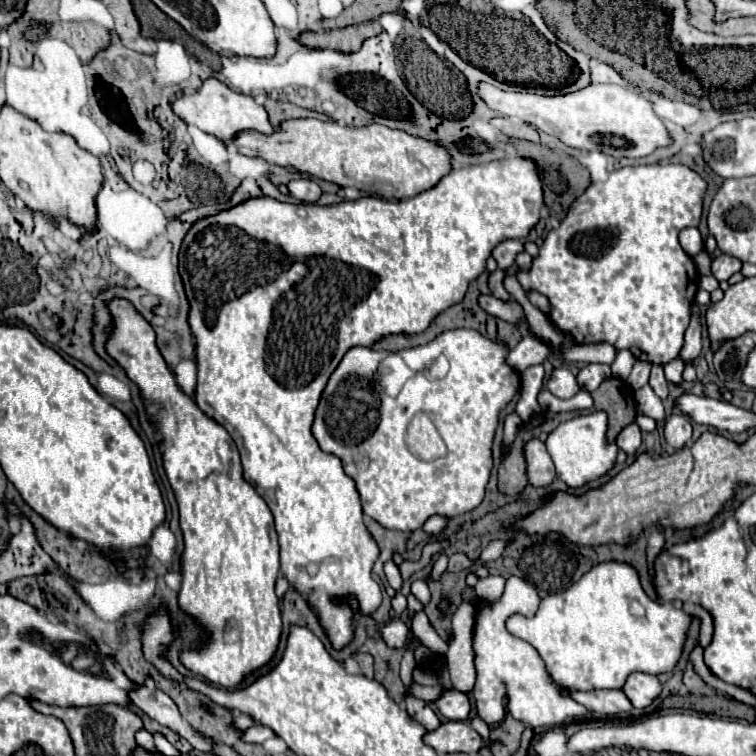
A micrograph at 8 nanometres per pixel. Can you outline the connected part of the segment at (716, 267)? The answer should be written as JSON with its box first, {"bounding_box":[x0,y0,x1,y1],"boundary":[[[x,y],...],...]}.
{"bounding_box":[711,253,741,281],"boundary":[[[725,253],[721,255],[715,255],[713,261],[711,261],[711,275],[717,279],[717,281],[727,281],[733,273],[737,273],[741,269],[741,261],[735,259],[735,257],[729,257]]]}

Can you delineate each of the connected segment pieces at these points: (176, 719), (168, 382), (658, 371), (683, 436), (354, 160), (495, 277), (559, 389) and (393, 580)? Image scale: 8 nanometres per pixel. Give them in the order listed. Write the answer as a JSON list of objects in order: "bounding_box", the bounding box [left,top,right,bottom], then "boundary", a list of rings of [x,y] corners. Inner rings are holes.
[{"bounding_box":[129,679,211,751],"boundary":[[[147,679],[145,685],[135,685],[135,689],[129,691],[129,699],[143,713],[147,713],[151,719],[159,721],[161,725],[173,729],[183,739],[187,739],[195,749],[211,751],[209,743],[181,717],[173,699],[169,695],[165,695],[163,691],[159,691],[151,679]]]},{"bounding_box":[107,297,281,689],"boundary":[[[115,297],[109,301],[111,313],[111,335],[107,337],[107,353],[125,369],[127,377],[139,387],[145,411],[149,419],[157,425],[163,437],[163,467],[167,479],[175,491],[179,505],[179,525],[183,531],[185,551],[181,557],[183,585],[179,591],[181,607],[197,617],[209,629],[207,647],[199,651],[183,651],[181,663],[209,679],[215,685],[233,689],[243,677],[259,667],[263,667],[275,653],[281,635],[281,611],[275,595],[275,579],[279,573],[279,545],[273,525],[273,515],[267,503],[257,495],[251,483],[243,477],[243,467],[239,461],[239,451],[223,425],[207,417],[191,397],[181,389],[175,373],[163,359],[153,327],[145,317],[133,307],[131,301]]]},{"bounding_box":[649,365,669,399],"boundary":[[[655,365],[651,369],[651,379],[649,379],[649,385],[651,389],[655,391],[655,395],[659,399],[665,399],[669,395],[669,389],[667,389],[667,381],[665,381],[665,375],[663,375],[663,367],[661,365]]]},{"bounding_box":[665,413,691,449],"boundary":[[[673,413],[667,417],[665,421],[665,441],[673,447],[673,449],[681,449],[689,443],[691,439],[691,423],[687,417]]]},{"bounding_box":[231,119,449,199],"boundary":[[[289,119],[281,121],[271,135],[259,131],[241,131],[231,141],[241,155],[261,157],[279,167],[293,167],[309,173],[321,181],[341,187],[357,187],[381,199],[405,199],[433,187],[445,173],[449,173],[449,155],[443,147],[425,139],[411,137],[403,131],[393,131],[383,125],[347,127],[335,121],[321,119]]]},{"bounding_box":[489,269,510,301],"boundary":[[[497,269],[497,271],[493,271],[493,273],[489,273],[489,289],[491,290],[491,293],[504,301],[509,301],[510,294],[505,290],[503,286],[503,271],[501,269]]]},{"bounding_box":[547,367,579,399],"boundary":[[[559,367],[559,369],[553,369],[551,377],[547,379],[547,389],[555,397],[567,399],[567,397],[573,397],[579,391],[579,385],[577,385],[575,375],[567,367]]]},{"bounding_box":[384,560,403,592],"boundary":[[[391,560],[384,565],[384,572],[391,587],[396,592],[399,592],[403,585],[403,579],[399,567],[393,562],[393,560]]]}]

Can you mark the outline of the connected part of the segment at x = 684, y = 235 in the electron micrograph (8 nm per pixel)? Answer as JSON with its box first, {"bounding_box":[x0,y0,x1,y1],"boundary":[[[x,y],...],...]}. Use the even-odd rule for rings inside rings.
{"bounding_box":[679,227,703,255],"boundary":[[[689,227],[689,229],[683,229],[681,235],[679,235],[679,241],[681,241],[681,247],[685,249],[687,255],[697,255],[703,247],[703,239],[699,235],[699,231],[695,227]]]}

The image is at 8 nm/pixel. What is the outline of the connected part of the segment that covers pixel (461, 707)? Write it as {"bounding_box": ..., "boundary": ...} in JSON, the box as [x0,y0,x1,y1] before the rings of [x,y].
{"bounding_box":[435,687,471,721],"boundary":[[[451,687],[451,689],[443,689],[441,695],[435,701],[435,707],[447,717],[447,719],[457,719],[457,721],[465,721],[469,717],[471,705],[469,699],[463,691]]]}

